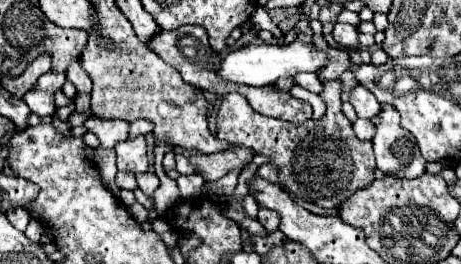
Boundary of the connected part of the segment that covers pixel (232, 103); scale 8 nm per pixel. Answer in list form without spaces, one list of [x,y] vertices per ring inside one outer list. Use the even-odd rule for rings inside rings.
[[[326,81],[324,83],[324,91],[322,91],[322,99],[326,103],[326,115],[320,121],[304,121],[298,123],[298,127],[294,123],[286,123],[280,119],[272,119],[266,115],[256,113],[250,103],[246,101],[246,97],[242,97],[240,93],[230,93],[222,99],[220,111],[218,111],[218,139],[226,139],[232,145],[242,145],[242,147],[250,147],[252,151],[260,153],[260,155],[268,155],[268,159],[278,167],[284,169],[282,171],[282,187],[288,189],[292,195],[316,203],[320,207],[338,207],[344,199],[348,199],[356,189],[364,189],[374,181],[374,153],[372,153],[372,143],[370,141],[360,141],[354,131],[352,131],[352,123],[342,115],[342,101],[340,101],[340,89],[342,85],[338,81]]]

